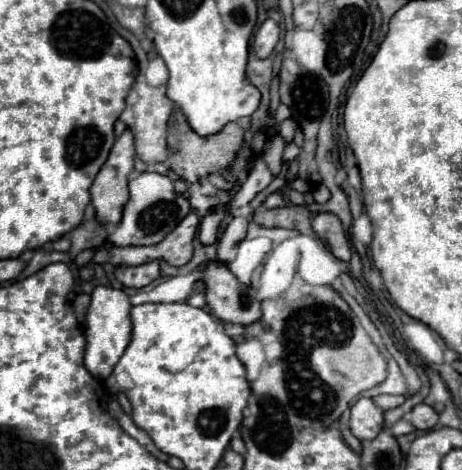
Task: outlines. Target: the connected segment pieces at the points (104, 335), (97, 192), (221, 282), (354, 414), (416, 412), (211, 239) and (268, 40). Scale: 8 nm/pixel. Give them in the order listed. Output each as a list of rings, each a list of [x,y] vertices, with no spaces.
[[[97,286],[91,294],[91,306],[85,316],[85,348],[83,364],[97,380],[109,378],[113,366],[119,362],[125,346],[129,346],[131,338],[131,302],[123,290],[111,286]]]
[[[125,130],[107,162],[99,170],[93,186],[91,186],[91,204],[95,208],[95,218],[101,224],[117,224],[121,222],[121,210],[129,200],[129,174],[133,170],[133,134]]]
[[[215,262],[203,272],[207,306],[221,322],[249,326],[261,318],[261,302],[251,286],[241,284],[225,264]]]
[[[359,398],[351,408],[351,432],[359,440],[373,440],[383,430],[383,410],[371,398]]]
[[[417,404],[405,418],[417,430],[433,430],[437,426],[437,422],[439,422],[437,412],[431,406],[427,406],[427,404]]]
[[[217,206],[215,210],[211,210],[199,226],[199,240],[201,244],[215,244],[217,242],[217,232],[219,232],[219,222],[221,218],[231,210],[231,206]]]
[[[267,18],[267,20],[259,26],[259,30],[257,30],[257,34],[255,34],[255,40],[253,40],[255,54],[257,54],[259,58],[271,56],[271,52],[275,50],[277,42],[279,42],[279,34],[281,34],[279,24],[277,24],[273,18]]]

